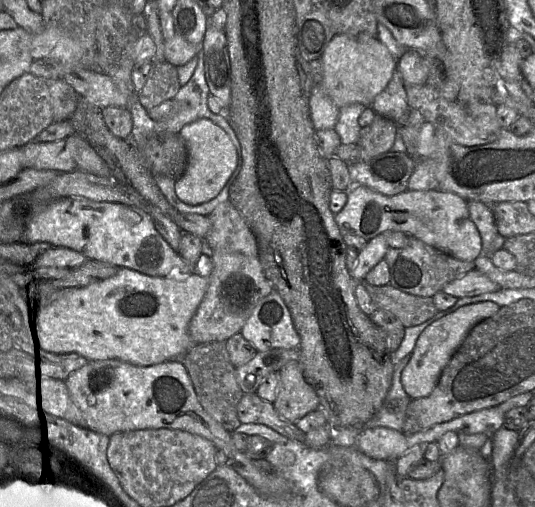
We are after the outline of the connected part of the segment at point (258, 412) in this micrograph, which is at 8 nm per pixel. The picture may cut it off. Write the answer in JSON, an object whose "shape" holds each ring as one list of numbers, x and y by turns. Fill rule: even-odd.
{"shape":[[257,393,244,394,237,406,237,415,242,424,262,424,288,439,304,443,306,433,295,423,282,418,274,404,260,398]]}

